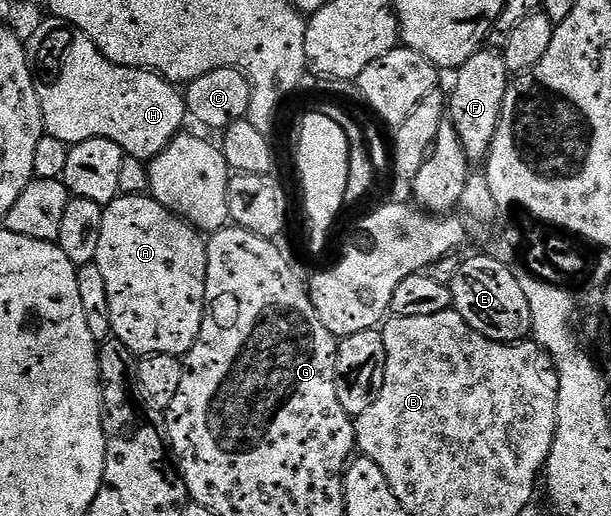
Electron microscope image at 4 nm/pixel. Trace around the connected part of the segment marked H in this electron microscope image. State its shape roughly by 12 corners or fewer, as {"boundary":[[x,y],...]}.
{"boundary":[[52,16],[25,46],[46,135],[149,162],[187,101]]}

